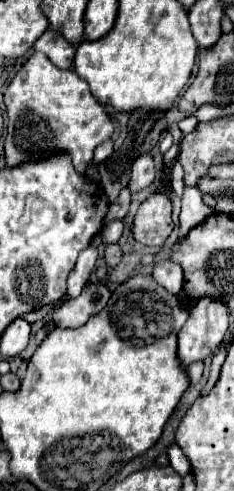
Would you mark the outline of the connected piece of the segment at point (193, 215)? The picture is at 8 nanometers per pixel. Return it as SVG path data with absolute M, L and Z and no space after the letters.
M185 187L183 191L183 207L181 207L181 223L179 223L179 235L185 237L197 223L201 223L205 217L209 217L213 213L213 209L209 209L197 187Z

